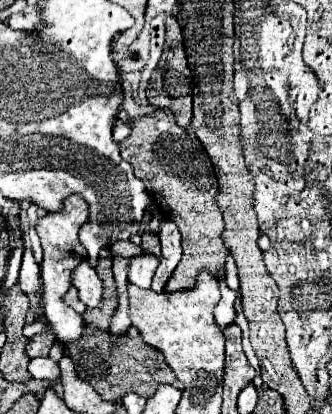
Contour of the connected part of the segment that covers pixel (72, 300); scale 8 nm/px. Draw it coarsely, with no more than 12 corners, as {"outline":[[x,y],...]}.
{"outline":[[71,286],[65,302],[79,314],[85,312],[85,304],[79,300],[77,290]]}

